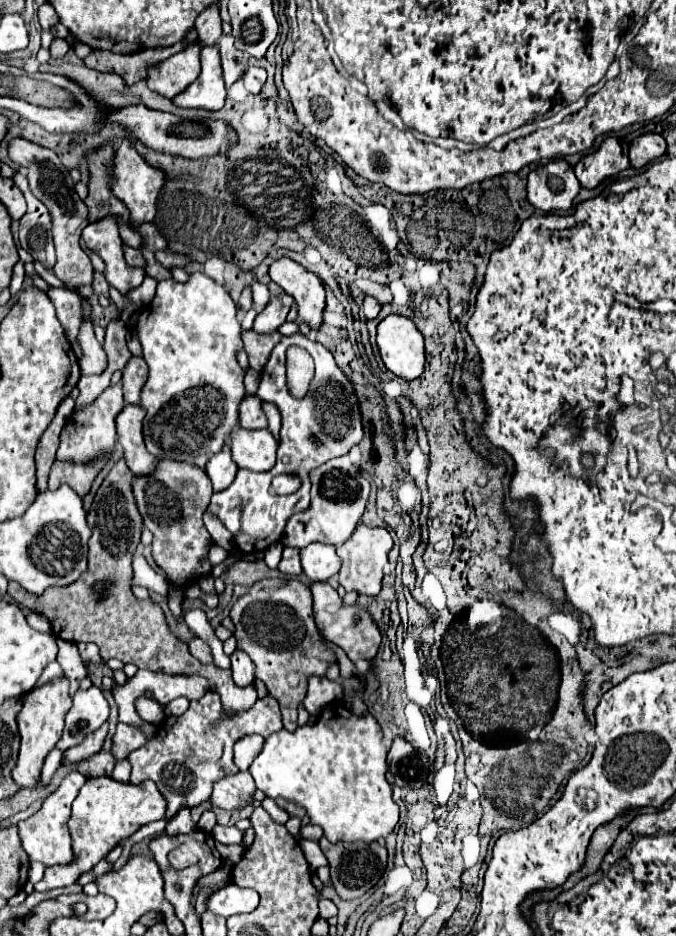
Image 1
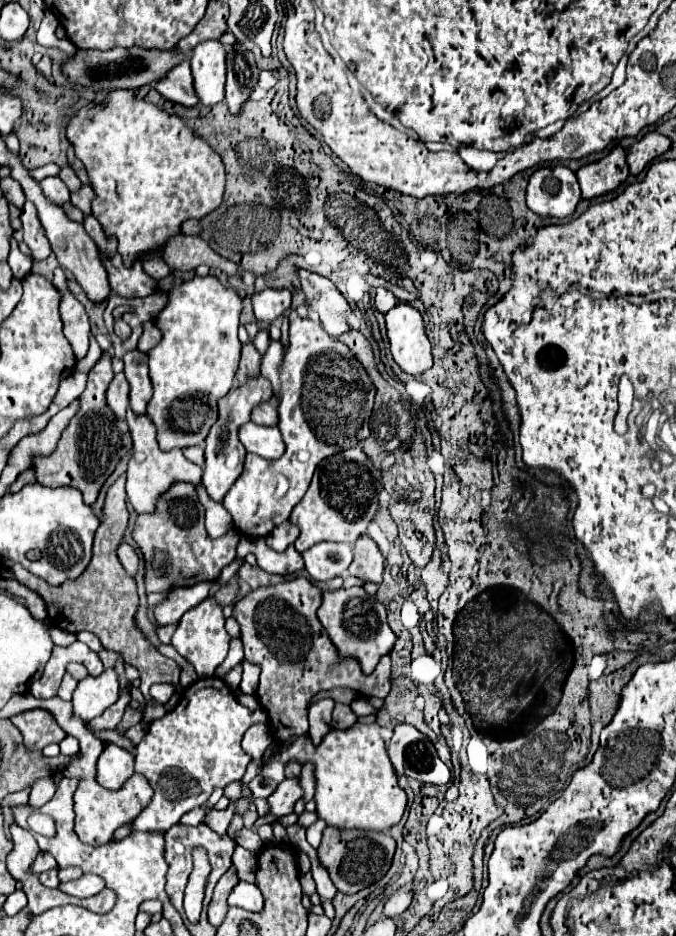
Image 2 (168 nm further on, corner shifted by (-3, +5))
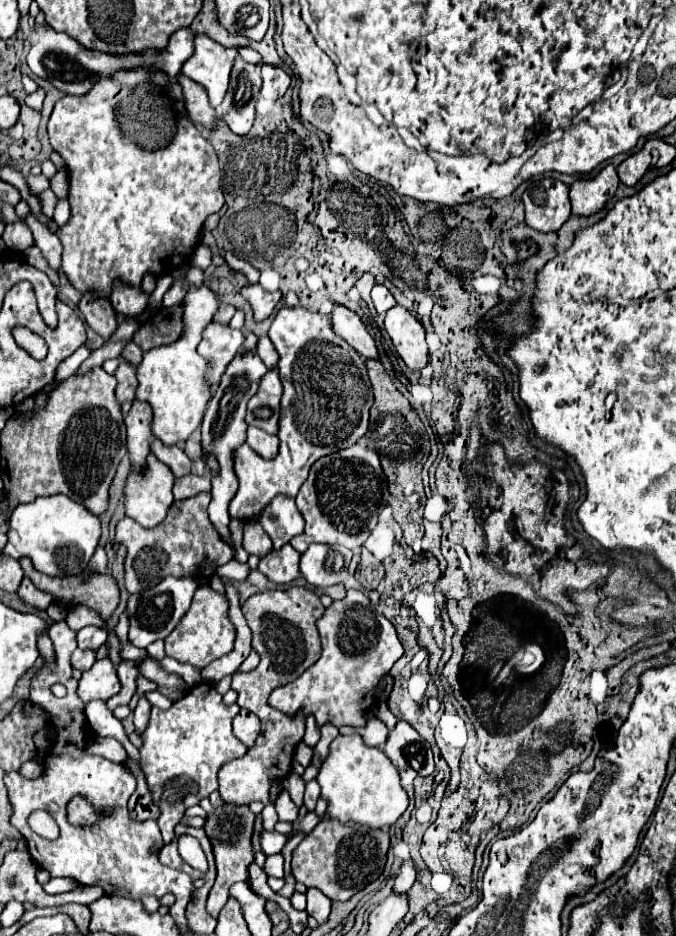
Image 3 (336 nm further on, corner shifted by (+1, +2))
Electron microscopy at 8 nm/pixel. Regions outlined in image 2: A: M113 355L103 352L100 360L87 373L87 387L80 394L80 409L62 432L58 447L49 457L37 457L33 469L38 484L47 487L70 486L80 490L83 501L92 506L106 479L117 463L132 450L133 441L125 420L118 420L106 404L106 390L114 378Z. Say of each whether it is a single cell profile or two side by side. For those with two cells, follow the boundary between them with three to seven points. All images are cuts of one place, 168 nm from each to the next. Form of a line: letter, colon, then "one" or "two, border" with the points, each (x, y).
A: one

